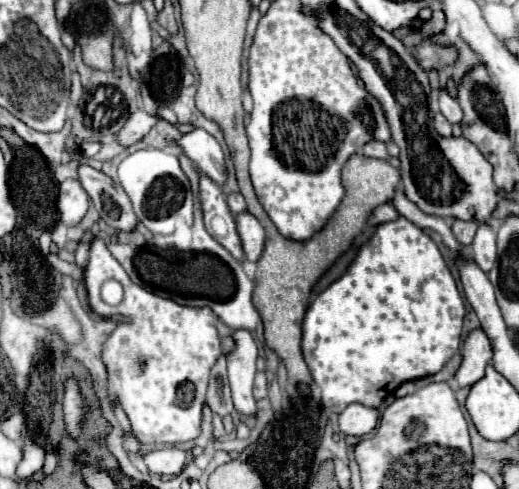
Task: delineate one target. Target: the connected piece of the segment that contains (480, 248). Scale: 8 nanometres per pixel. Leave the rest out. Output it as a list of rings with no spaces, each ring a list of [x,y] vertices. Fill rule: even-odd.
[[[479,224],[475,240],[473,240],[473,260],[485,272],[489,272],[493,262],[495,262],[495,258],[497,258],[497,238],[495,238],[491,226]]]

